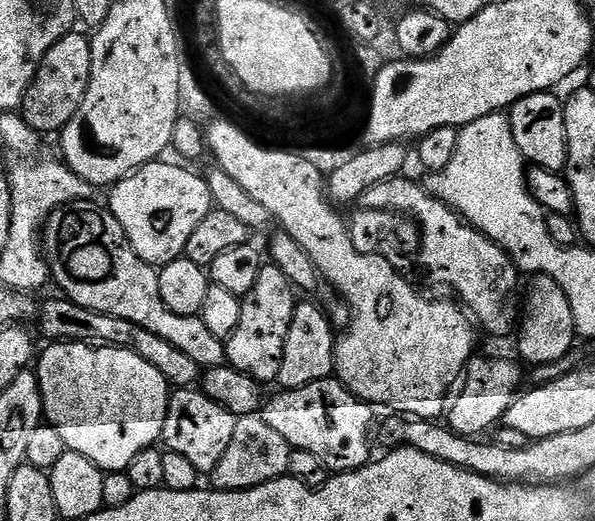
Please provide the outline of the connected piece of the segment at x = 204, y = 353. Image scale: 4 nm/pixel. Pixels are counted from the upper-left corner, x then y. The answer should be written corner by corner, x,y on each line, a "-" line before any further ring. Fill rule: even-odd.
85,203
62,205
45,222
43,252
49,263
52,280
55,285
57,281
58,287
65,292
62,294
84,309
127,319
127,323
139,323
139,327
147,327
147,331
159,335
159,339
167,339
171,347
179,347
179,351
191,355
191,359
195,359
195,363
202,370
226,364
225,342
215,339
215,335
207,331
207,323
203,323
200,317
175,315
175,311
171,311
167,303
163,303
163,295
159,295
158,270
139,259
139,255
135,255
119,219
115,219
115,215
108,208
88,209
89,207

